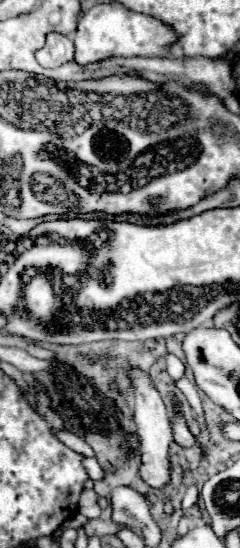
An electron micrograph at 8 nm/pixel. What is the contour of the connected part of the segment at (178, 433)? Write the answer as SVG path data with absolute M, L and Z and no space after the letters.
M172 398L172 406L174 406L174 410L176 410L176 416L170 420L170 426L172 426L172 432L174 432L174 442L176 442L178 446L182 446L182 448L192 448L194 442L196 442L196 438L194 438L194 434L190 432L188 424L186 424L184 410L182 410L180 402L174 400L174 398Z

